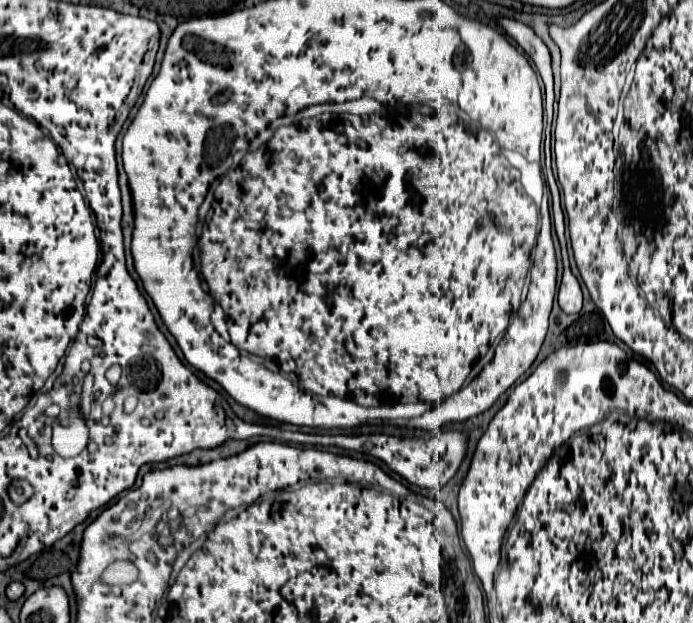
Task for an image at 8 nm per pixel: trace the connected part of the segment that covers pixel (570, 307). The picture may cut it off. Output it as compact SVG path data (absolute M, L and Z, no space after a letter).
M564 260L564 274L562 274L562 282L558 288L558 306L566 314L580 312L580 308L582 308L582 290L580 290L578 280L570 272L568 260Z

